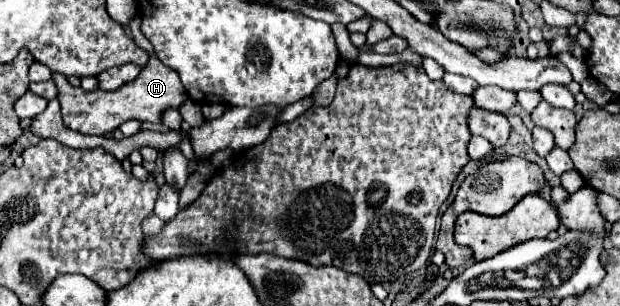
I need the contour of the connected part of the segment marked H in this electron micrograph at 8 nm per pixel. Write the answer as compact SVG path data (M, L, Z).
M135 19L129 27L131 27L131 33L133 33L133 41L149 53L149 61L141 69L141 73L135 77L135 81L125 83L123 87L119 87L115 91L95 89L95 91L87 93L81 87L69 85L69 81L63 75L53 75L53 81L57 83L57 89L59 89L59 103L61 103L63 123L69 129L79 131L83 135L99 135L99 125L123 125L125 121L131 121L131 119L159 123L159 117L165 109L169 109L169 107L179 109L179 105L183 105L183 101L187 99L187 93L183 89L183 83L179 81L179 75L173 69L167 69L157 59L157 55L155 55L153 47L149 45L147 37L143 37L143 33L139 29L139 19Z

